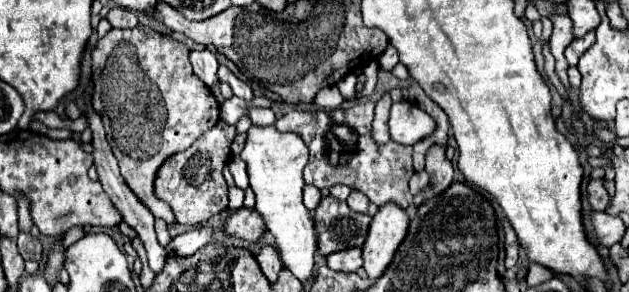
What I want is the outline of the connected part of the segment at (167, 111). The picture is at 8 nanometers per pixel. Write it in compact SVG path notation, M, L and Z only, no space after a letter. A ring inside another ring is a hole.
M142 24L138 28L130 28L130 30L112 28L104 38L98 40L98 44L92 50L92 68L94 68L92 106L104 122L108 142L120 164L120 172L122 172L126 184L130 186L130 190L140 198L140 202L156 218L162 218L168 224L176 224L176 218L174 218L174 212L170 210L170 206L154 196L156 170L158 170L158 166L162 166L162 162L168 156L192 146L208 128L212 128L220 120L218 102L212 96L210 88L196 74L192 74L192 66L188 62L188 52L190 50L186 44L182 44L166 34L160 34L148 26L142 26ZM136 58L138 58L142 72L134 70Z

